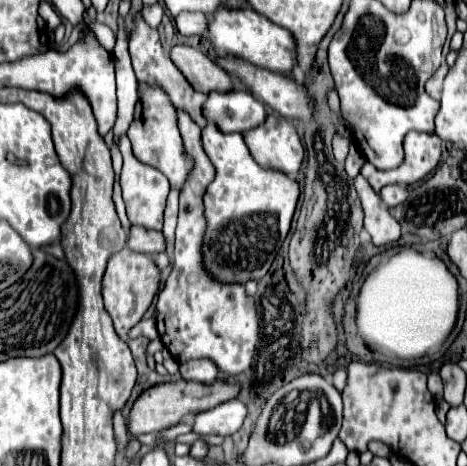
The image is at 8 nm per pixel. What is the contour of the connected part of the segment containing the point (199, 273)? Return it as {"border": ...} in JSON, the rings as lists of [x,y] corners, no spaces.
{"border":[[[179,112],[179,130],[185,150],[195,158],[195,168],[179,194],[173,272],[157,296],[157,330],[165,348],[179,364],[191,358],[209,358],[217,364],[219,370],[237,376],[249,370],[253,362],[259,342],[259,316],[253,296],[247,296],[245,292],[245,284],[219,282],[203,264],[201,246],[207,232],[203,196],[207,186],[215,180],[215,168],[203,150],[201,128],[183,112]]]}

